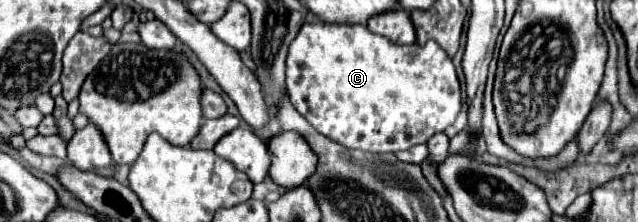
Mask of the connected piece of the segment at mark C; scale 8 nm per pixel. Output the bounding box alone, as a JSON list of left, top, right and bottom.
[287,21,461,153]

